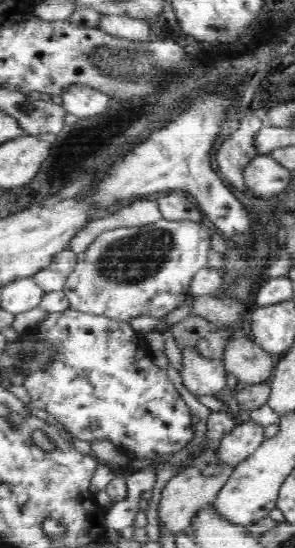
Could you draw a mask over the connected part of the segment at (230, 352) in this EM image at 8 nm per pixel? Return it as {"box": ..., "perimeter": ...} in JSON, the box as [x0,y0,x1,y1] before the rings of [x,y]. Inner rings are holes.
{"box":[223,333,275,386],"perimeter":[[[248,333],[230,337],[225,346],[223,362],[227,371],[249,386],[269,382],[275,368],[271,355],[255,344]]]}

